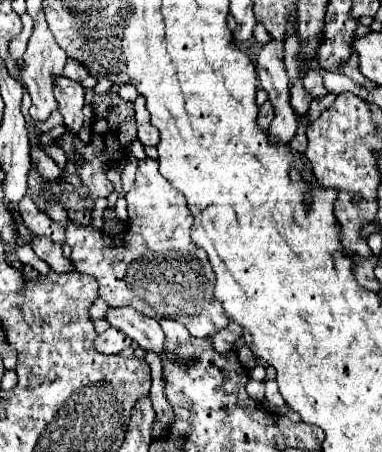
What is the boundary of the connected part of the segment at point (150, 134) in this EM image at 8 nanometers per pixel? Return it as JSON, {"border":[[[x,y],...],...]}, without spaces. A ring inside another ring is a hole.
{"border":[[[137,96],[137,100],[135,100],[135,120],[137,120],[141,144],[143,146],[157,146],[159,144],[159,132],[149,122],[149,112],[145,110],[145,98],[143,96]]]}

